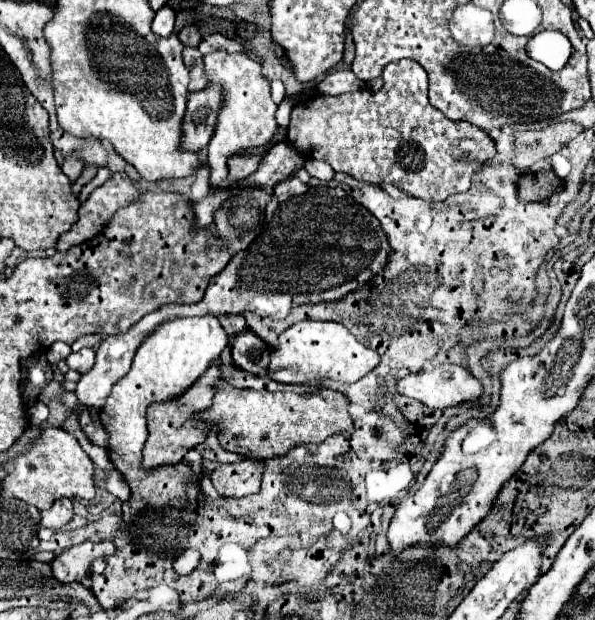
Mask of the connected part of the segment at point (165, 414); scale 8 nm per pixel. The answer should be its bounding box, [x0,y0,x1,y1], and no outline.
[144,358,222,470]

